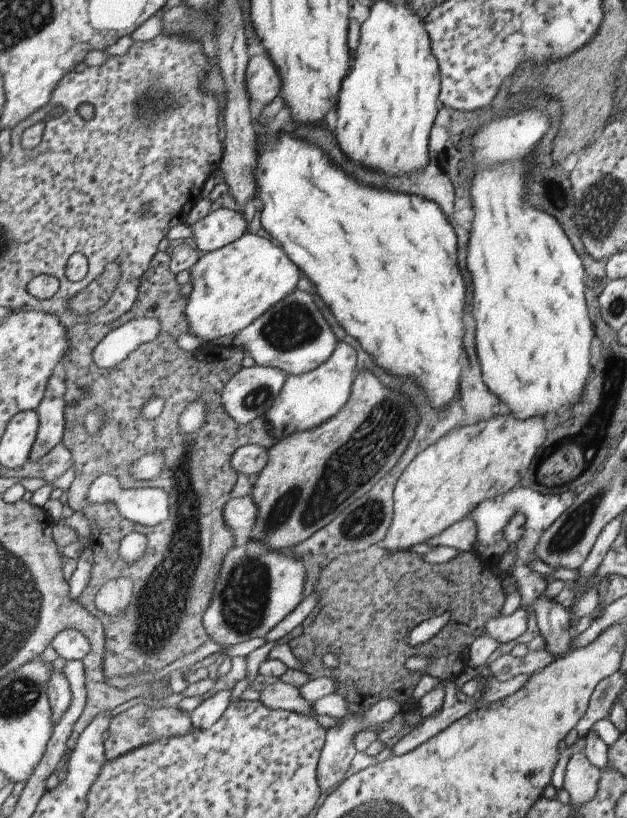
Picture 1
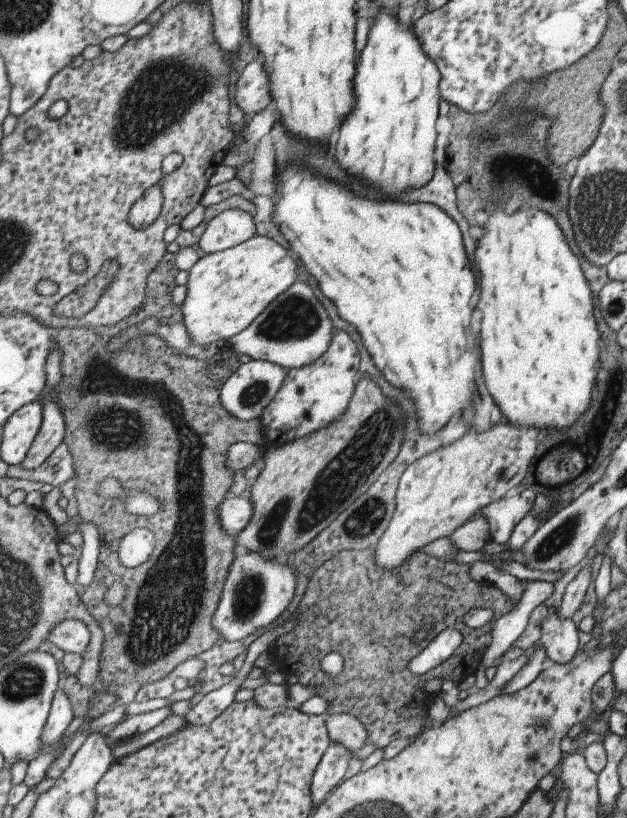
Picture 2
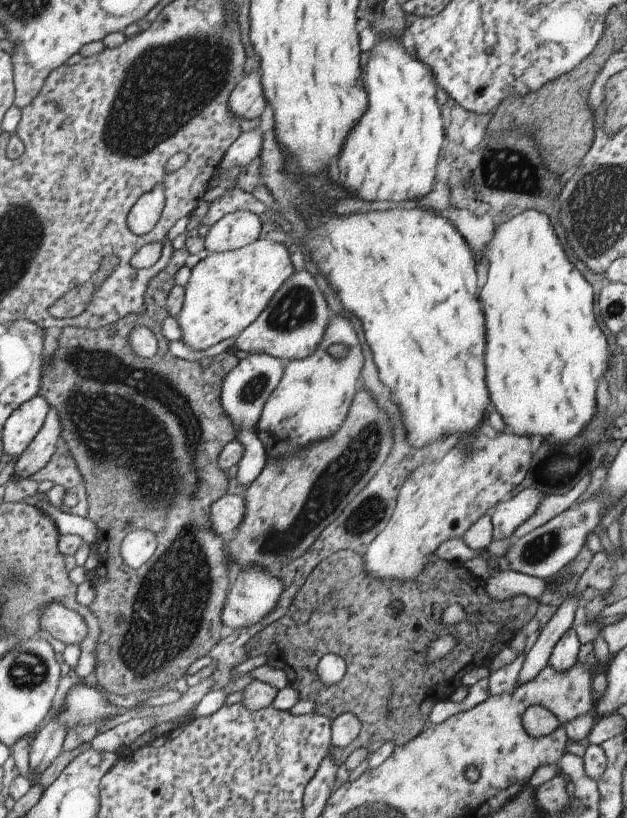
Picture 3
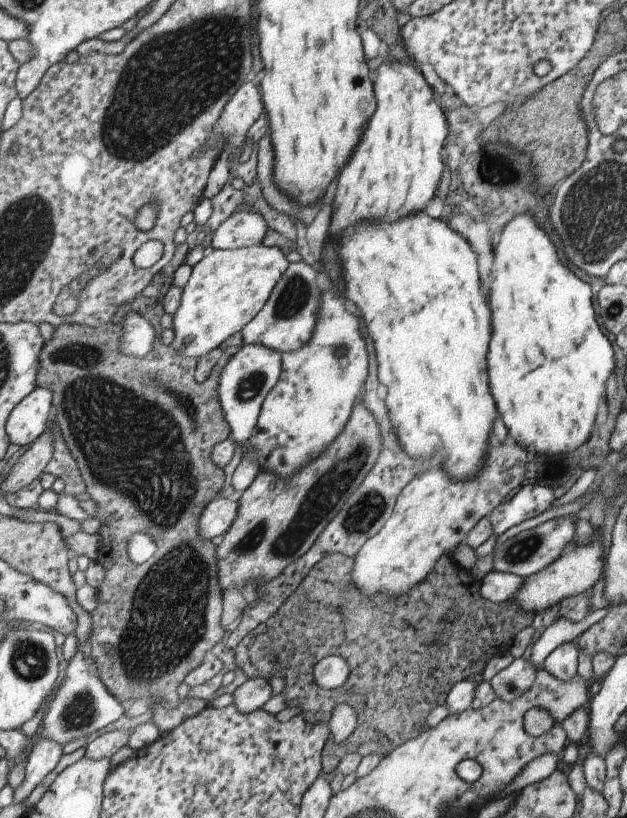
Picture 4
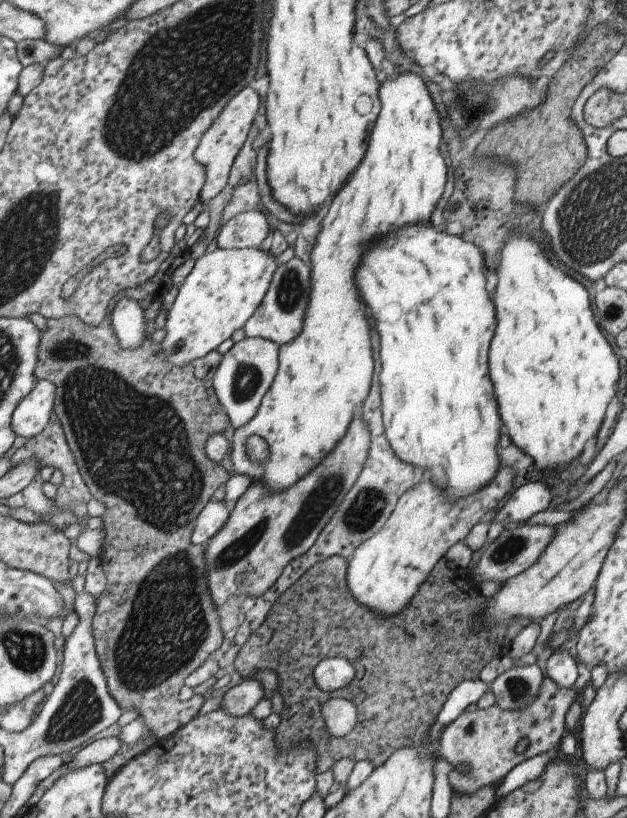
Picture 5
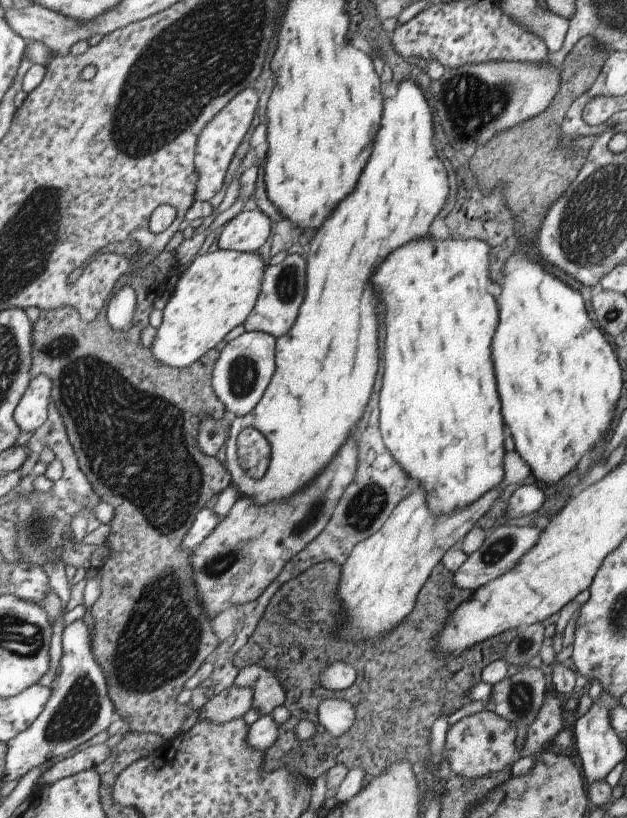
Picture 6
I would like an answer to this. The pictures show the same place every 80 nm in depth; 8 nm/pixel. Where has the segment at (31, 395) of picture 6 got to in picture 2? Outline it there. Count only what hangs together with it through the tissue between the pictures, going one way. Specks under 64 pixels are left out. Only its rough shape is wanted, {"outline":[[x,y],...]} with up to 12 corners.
{"outline":[[41,400],[5,425],[2,460],[21,464],[43,424]]}

